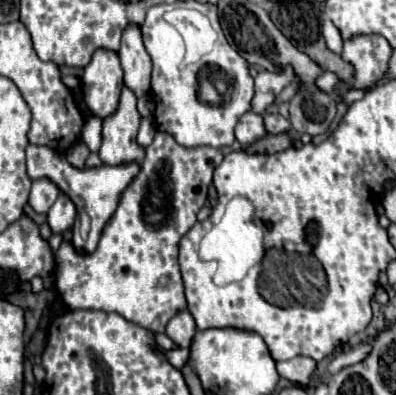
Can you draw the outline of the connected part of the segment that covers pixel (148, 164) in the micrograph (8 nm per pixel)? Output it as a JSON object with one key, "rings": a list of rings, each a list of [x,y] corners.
{"rings":[[[158,131],[154,141],[146,147],[146,157],[140,163],[140,173],[124,191],[112,221],[104,227],[100,243],[94,253],[78,253],[72,243],[62,241],[56,251],[58,293],[72,309],[98,309],[106,313],[118,313],[128,321],[138,323],[154,333],[162,333],[166,323],[186,309],[184,285],[178,267],[178,243],[196,223],[196,213],[206,203],[208,185],[214,169],[224,155],[220,149],[184,149],[170,133]]]}

